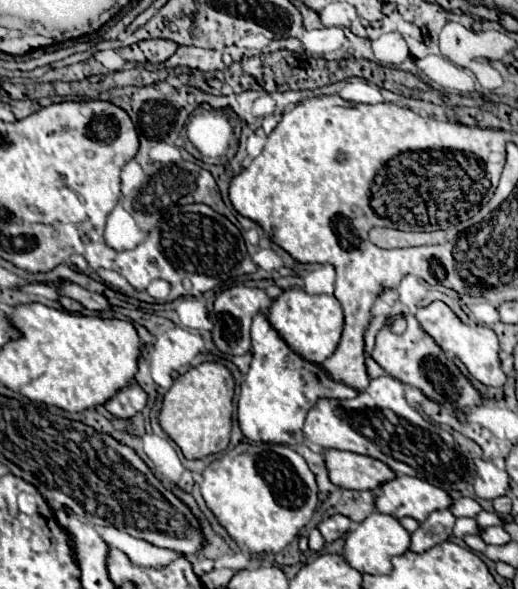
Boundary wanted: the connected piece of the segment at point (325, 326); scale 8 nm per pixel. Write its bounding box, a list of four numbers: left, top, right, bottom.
[267,289,343,363]

